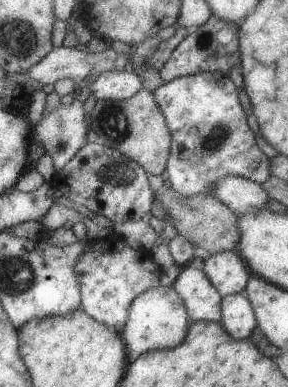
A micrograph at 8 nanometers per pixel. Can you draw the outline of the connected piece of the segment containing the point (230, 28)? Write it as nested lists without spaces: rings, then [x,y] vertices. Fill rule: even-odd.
[[[212,16],[204,25],[190,29],[190,35],[173,49],[171,57],[158,73],[162,82],[202,72],[220,72],[229,76],[232,69],[241,60],[239,47],[239,27],[235,23],[227,23],[219,17]]]

